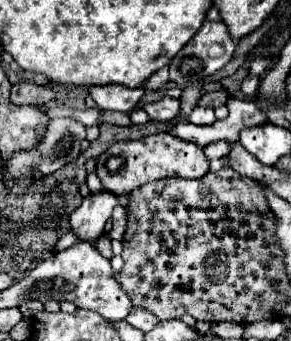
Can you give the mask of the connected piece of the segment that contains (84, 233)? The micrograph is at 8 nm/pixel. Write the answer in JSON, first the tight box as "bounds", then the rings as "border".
{"bounds":[70,190,118,242],"border":[[[106,190],[84,198],[82,206],[70,214],[72,234],[80,242],[98,240],[102,236],[106,220],[110,218],[116,204],[118,204],[118,198]]]}

